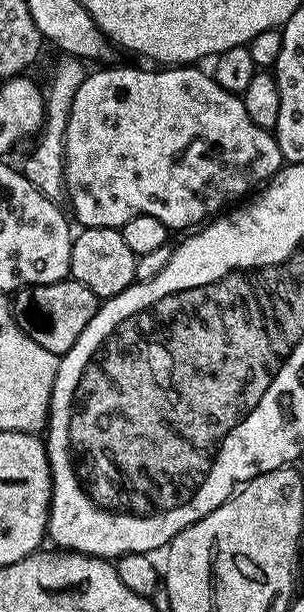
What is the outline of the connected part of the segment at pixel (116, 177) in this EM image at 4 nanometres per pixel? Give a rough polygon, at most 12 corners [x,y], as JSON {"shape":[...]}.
{"shape":[[191,64],[86,75],[80,227],[186,231],[284,165]]}

